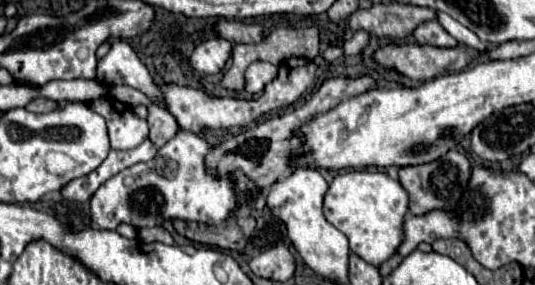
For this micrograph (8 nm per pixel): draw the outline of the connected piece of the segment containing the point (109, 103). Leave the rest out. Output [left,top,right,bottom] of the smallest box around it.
[91,96,147,150]

